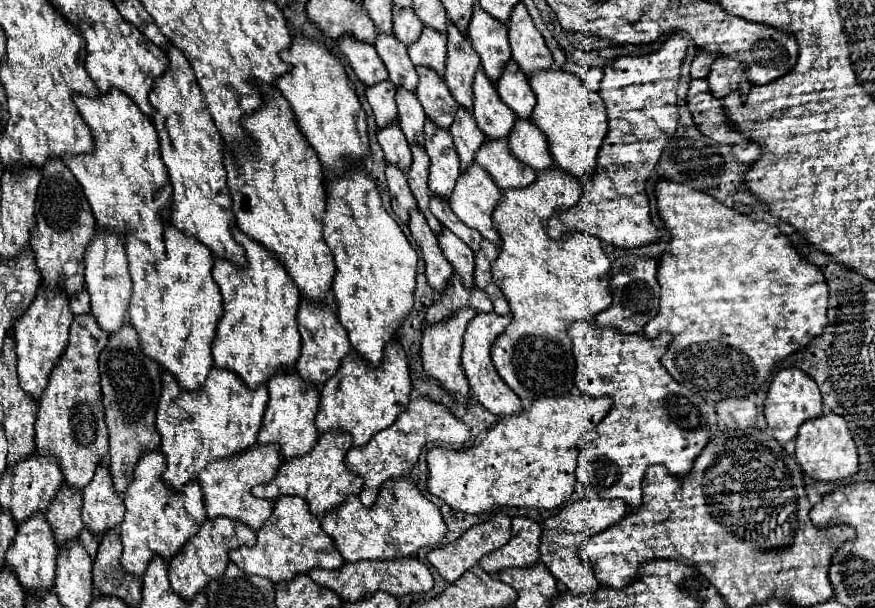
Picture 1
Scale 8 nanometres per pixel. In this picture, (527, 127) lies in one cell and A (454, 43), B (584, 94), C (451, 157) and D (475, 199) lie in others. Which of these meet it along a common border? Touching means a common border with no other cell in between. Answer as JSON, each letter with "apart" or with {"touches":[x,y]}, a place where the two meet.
{"A":"apart","B":{"touches":[546,140]},"C":"apart","D":"apart"}

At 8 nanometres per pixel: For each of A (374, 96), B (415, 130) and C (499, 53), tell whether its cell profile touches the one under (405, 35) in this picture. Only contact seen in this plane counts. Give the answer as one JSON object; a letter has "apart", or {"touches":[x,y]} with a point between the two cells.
{"A":"apart","B":"apart","C":"apart"}

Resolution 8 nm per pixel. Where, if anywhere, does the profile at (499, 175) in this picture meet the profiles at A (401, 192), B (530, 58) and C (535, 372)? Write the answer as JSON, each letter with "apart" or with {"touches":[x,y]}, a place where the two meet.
{"A":"apart","B":"apart","C":{"touches":[521,187]}}

